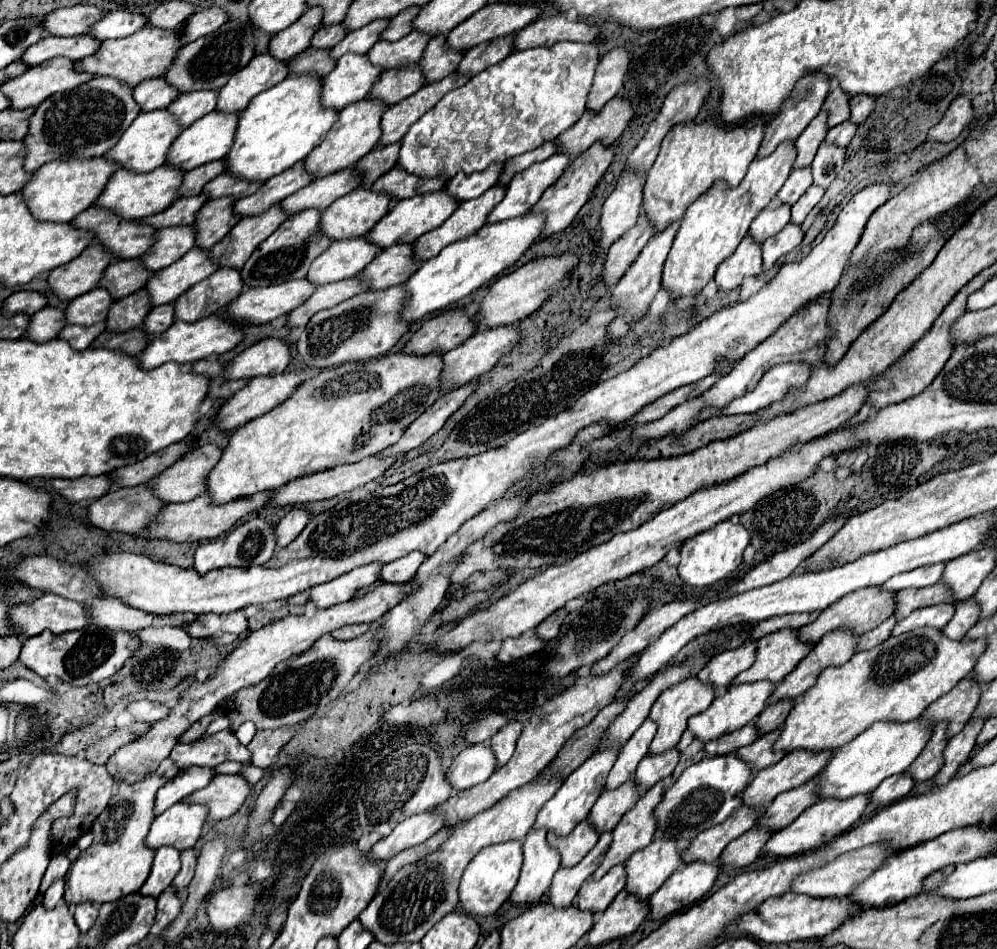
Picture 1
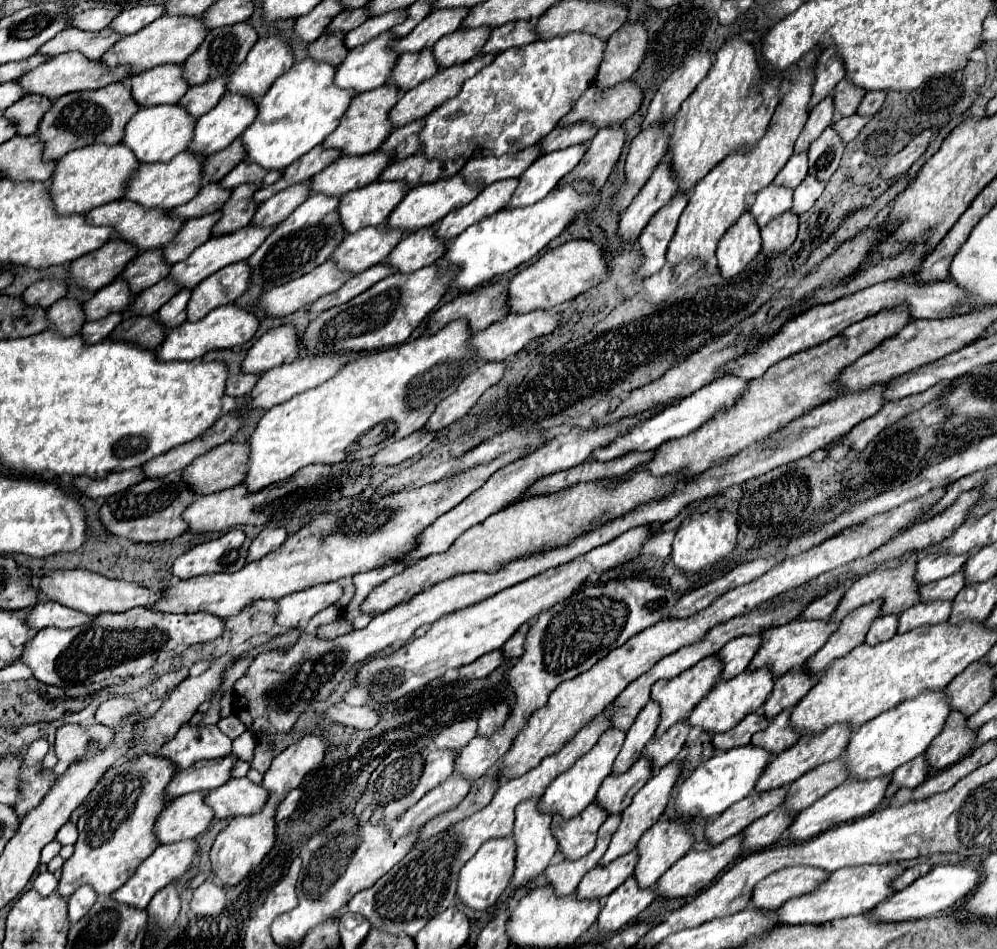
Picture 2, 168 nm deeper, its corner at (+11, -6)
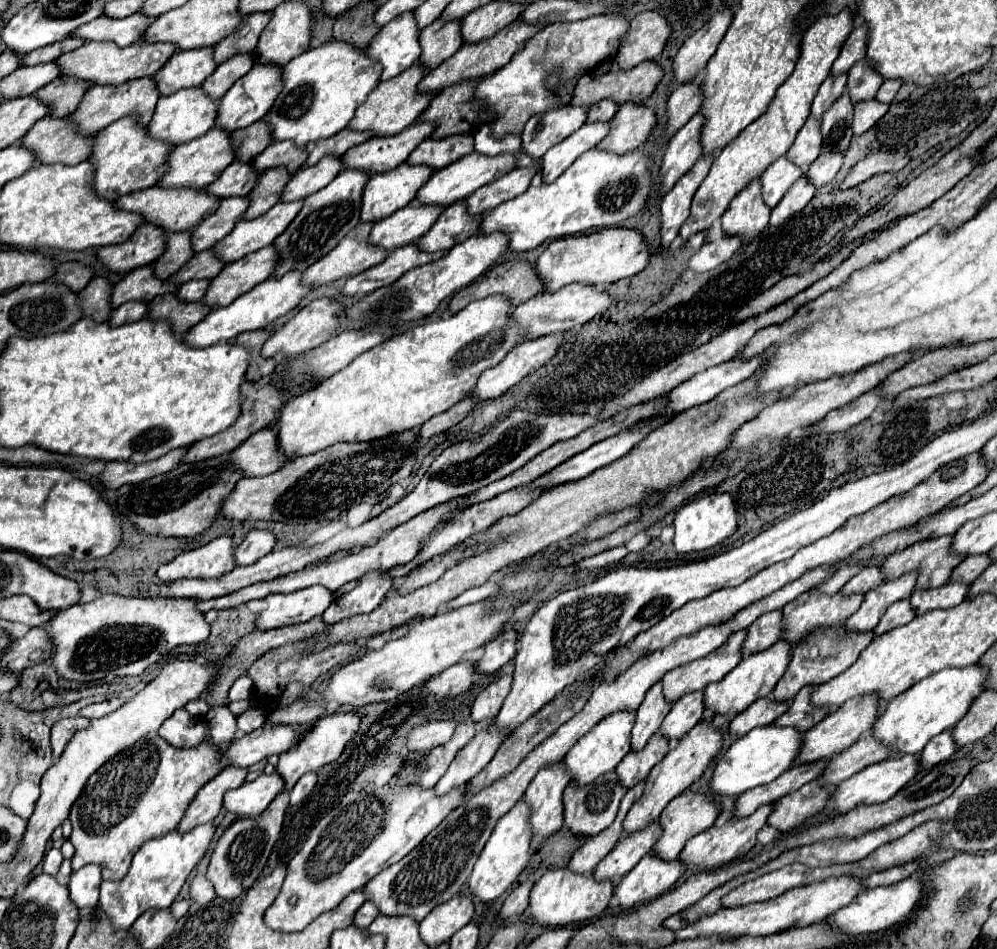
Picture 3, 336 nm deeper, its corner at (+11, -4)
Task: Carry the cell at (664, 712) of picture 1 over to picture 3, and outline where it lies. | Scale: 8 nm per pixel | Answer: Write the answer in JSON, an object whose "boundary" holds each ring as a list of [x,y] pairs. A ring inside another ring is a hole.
{"boundary":[[[736,632],[718,648],[694,664],[682,664],[682,668],[672,668],[664,678],[664,694],[670,702],[676,702],[680,696],[696,690],[704,690],[708,684],[722,680],[740,660],[742,660],[742,640],[746,632]]]}

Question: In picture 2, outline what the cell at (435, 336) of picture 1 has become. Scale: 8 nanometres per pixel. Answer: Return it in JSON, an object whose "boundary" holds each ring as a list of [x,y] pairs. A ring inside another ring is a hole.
{"boundary":[[[486,284],[482,288],[476,288],[472,292],[456,296],[452,302],[440,306],[434,314],[430,314],[426,332],[424,334],[436,334],[442,330],[448,322],[454,320],[468,320],[470,334],[476,334],[478,330],[484,330],[492,322],[498,322],[508,314],[506,308],[506,286],[504,284]]]}

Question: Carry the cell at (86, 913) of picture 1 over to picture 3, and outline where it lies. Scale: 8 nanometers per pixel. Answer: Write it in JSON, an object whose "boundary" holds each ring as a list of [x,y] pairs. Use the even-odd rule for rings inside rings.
{"boundary":[[[98,864],[84,866],[70,876],[70,898],[78,908],[94,908],[98,904],[98,888],[102,882],[102,868]]]}

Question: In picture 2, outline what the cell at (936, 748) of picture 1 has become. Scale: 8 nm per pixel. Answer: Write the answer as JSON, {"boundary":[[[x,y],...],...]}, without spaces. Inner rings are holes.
{"boundary":[[[952,712],[942,728],[942,732],[930,742],[924,758],[932,772],[944,770],[958,762],[976,740],[976,732],[966,728],[966,718],[960,712]]]}

